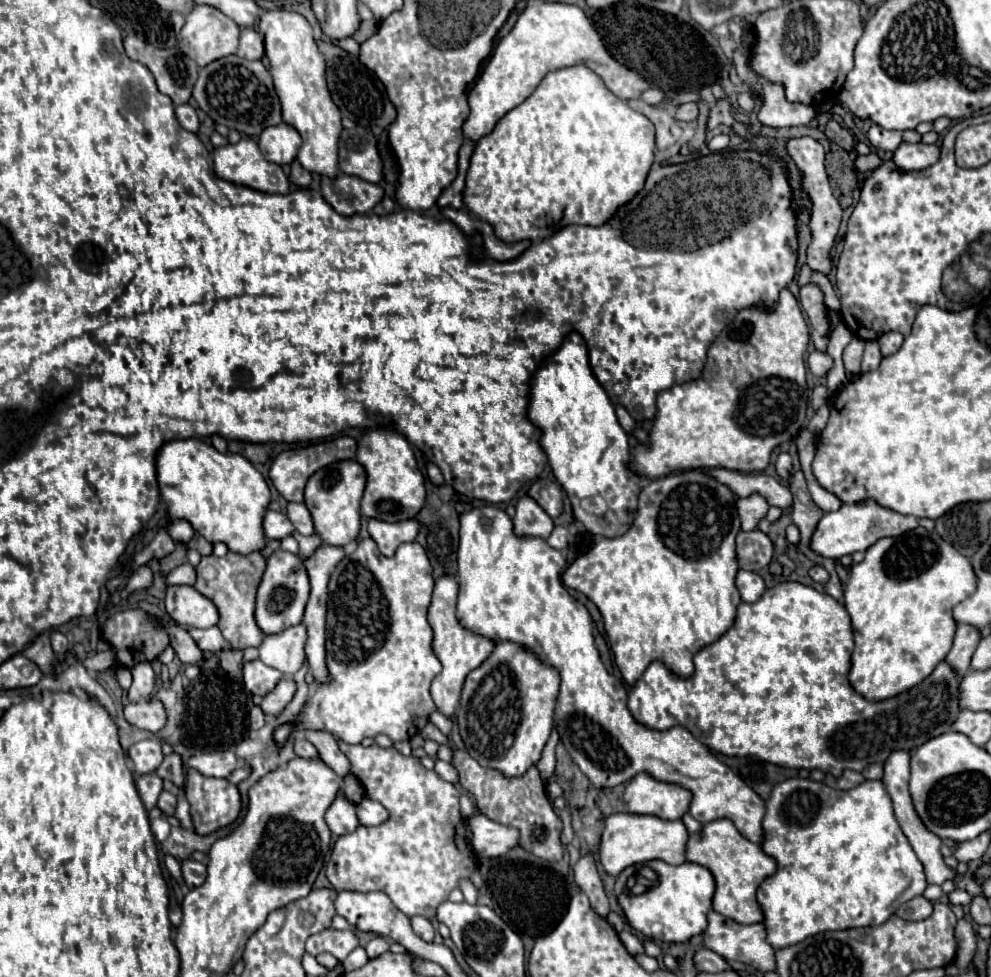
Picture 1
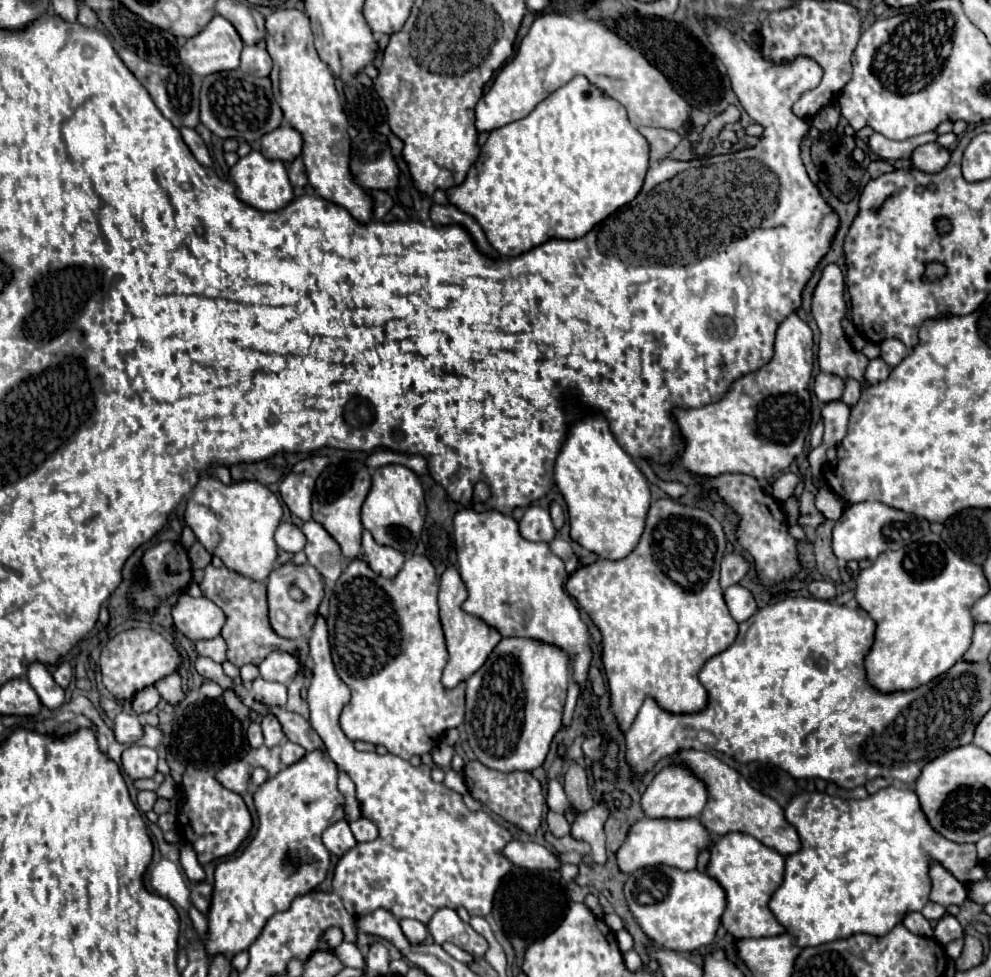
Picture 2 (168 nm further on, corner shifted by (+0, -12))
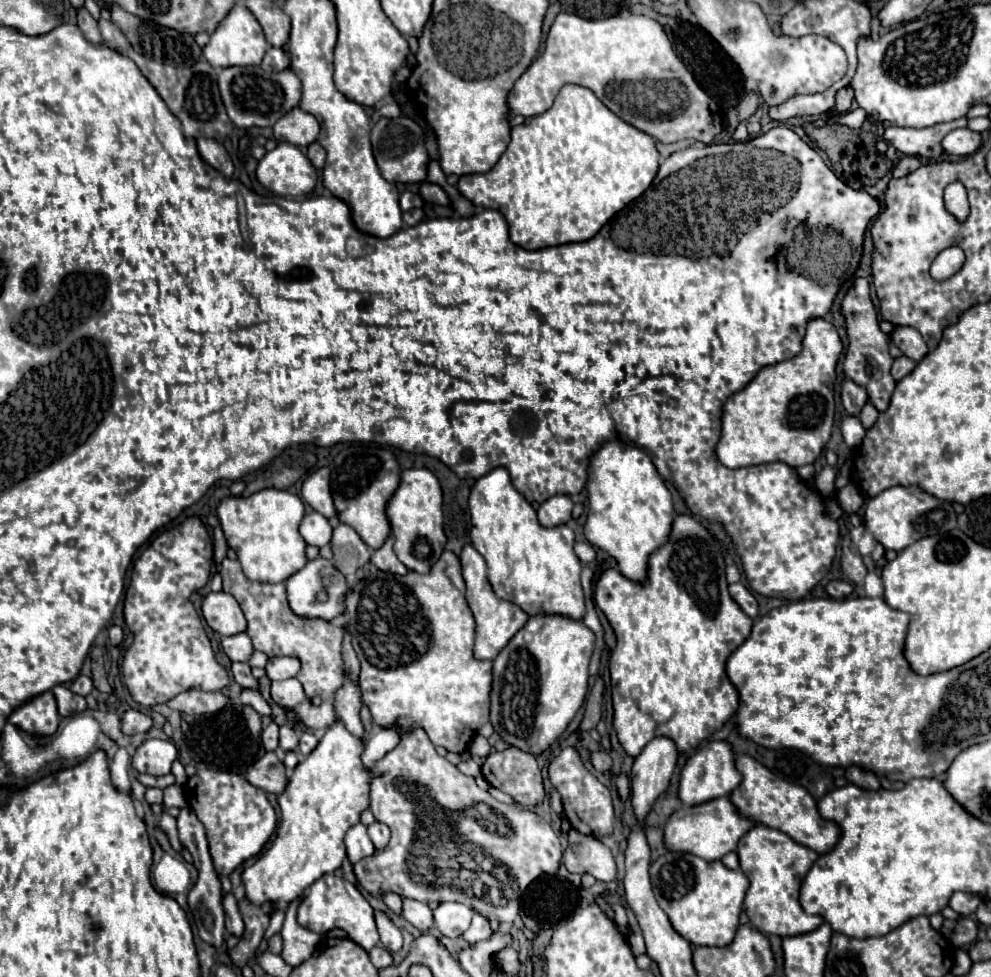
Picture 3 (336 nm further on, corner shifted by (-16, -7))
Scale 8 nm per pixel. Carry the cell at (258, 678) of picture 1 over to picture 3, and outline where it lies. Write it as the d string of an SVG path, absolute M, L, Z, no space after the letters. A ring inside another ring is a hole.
M284 679L284 681L272 681L272 699L284 707L296 707L306 699L302 683L298 679Z

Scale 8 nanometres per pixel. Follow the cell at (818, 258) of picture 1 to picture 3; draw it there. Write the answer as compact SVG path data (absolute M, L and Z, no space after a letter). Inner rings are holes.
M858 277L852 287L846 291L842 299L842 315L846 319L846 333L848 333L848 349L844 357L844 373L848 379L858 383L868 391L870 401L876 405L878 411L884 411L890 403L890 395L894 391L894 379L890 375L892 357L888 353L888 335L884 335L878 327L878 315L870 301L870 287L864 277ZM886 365L888 365L888 383L886 383Z

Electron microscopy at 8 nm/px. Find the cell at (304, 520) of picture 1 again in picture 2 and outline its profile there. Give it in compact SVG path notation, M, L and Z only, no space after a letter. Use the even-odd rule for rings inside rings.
M310 520L302 526L302 532L308 538L304 548L308 562L330 582L336 582L342 574L342 550L338 542L324 530L322 524Z

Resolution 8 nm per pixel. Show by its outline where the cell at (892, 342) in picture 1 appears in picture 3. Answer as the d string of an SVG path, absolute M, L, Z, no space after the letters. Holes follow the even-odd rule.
M896 327L894 333L892 333L892 341L898 345L898 349L900 349L908 359L912 359L912 361L916 361L916 363L918 363L918 361L926 355L926 351L928 351L922 335L920 335L916 329L912 329L912 327Z

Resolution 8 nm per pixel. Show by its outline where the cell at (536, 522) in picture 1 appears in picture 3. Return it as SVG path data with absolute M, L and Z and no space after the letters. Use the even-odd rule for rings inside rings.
M554 495L538 507L538 521L544 527L558 527L570 521L574 503L568 495Z

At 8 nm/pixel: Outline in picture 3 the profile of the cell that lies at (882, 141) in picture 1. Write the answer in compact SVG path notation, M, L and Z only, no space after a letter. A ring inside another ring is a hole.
M966 117L950 121L950 123L940 123L934 127L926 129L906 129L906 127L888 127L884 131L884 139L892 143L900 153L904 155L916 155L924 159L938 159L942 151L942 137L954 129L966 127Z

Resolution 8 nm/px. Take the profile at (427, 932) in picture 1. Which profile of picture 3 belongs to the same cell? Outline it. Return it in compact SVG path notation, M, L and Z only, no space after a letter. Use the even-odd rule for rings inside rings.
M404 899L404 909L402 915L406 921L410 921L416 929L420 929L422 933L426 933L432 925L434 925L434 917L432 917L432 909L420 901L414 899Z

